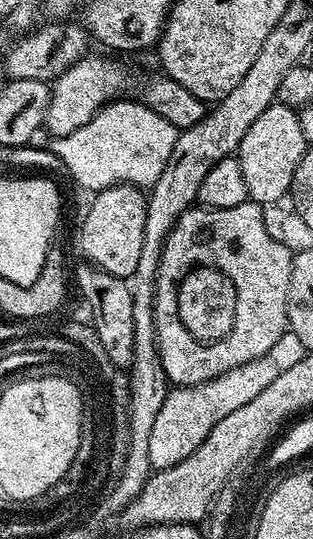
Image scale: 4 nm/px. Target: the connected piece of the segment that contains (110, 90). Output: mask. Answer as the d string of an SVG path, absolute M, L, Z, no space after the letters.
M85 56L62 72L50 86L46 130L52 138L66 136L82 128L109 102L119 99L128 86L128 70L112 58Z

